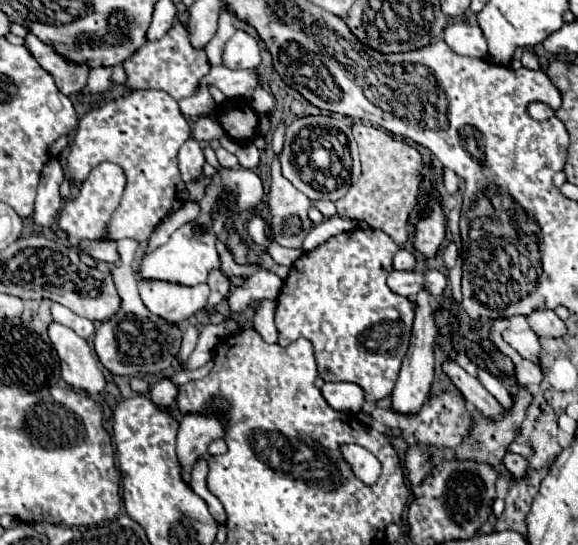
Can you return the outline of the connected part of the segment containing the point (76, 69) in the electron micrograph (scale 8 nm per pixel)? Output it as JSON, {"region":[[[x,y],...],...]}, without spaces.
{"region":[[[27,33],[23,41],[35,61],[55,79],[55,85],[63,95],[75,95],[85,87],[89,73],[87,65],[71,65],[63,61],[63,57],[59,57],[49,45],[43,45],[43,41],[39,41],[33,33]]]}

